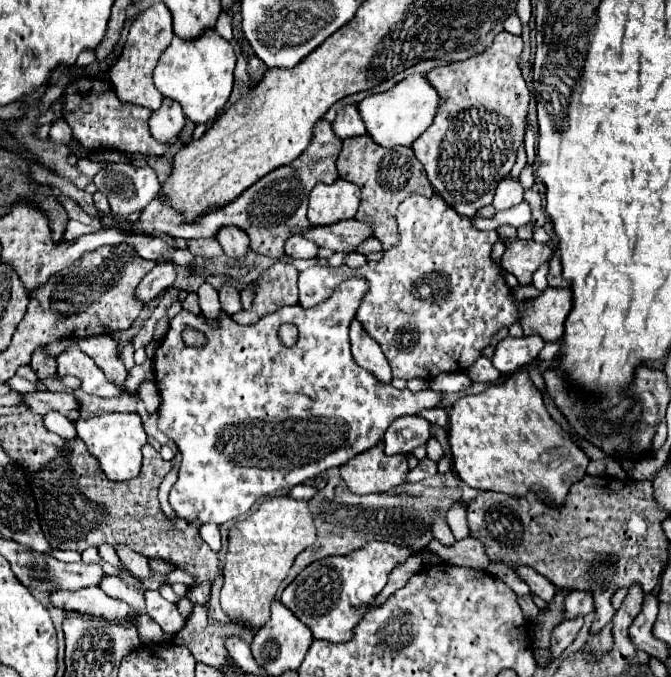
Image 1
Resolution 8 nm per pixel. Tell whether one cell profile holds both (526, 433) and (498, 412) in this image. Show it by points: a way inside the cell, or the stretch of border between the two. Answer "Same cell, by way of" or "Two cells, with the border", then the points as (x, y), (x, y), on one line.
Same cell, by way of (526, 430), (518, 424), (511, 415)

